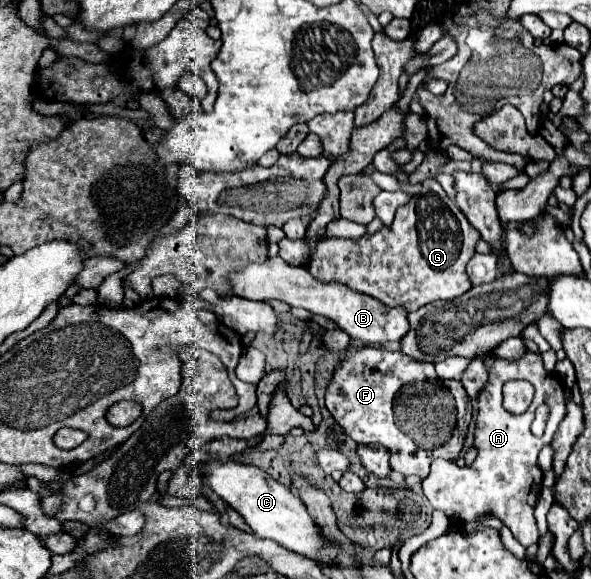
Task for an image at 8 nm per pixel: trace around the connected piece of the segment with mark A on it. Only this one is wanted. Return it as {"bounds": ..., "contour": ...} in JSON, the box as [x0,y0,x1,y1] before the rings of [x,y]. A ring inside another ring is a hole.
{"bounds":[423,350,567,546],"contour":[[[527,350],[525,356],[519,360],[497,358],[489,370],[487,384],[479,392],[479,412],[477,412],[477,420],[475,420],[475,448],[477,448],[475,462],[471,466],[459,468],[455,462],[435,460],[431,464],[431,474],[423,480],[423,492],[425,492],[427,500],[431,502],[433,510],[441,510],[449,518],[461,518],[463,522],[471,522],[471,520],[477,520],[481,516],[491,514],[491,516],[499,518],[513,532],[515,540],[521,542],[523,546],[537,544],[539,530],[537,530],[537,522],[535,522],[533,512],[535,512],[535,504],[537,504],[537,498],[541,492],[541,482],[543,482],[543,472],[537,464],[537,454],[545,444],[549,444],[553,440],[553,434],[557,432],[559,422],[565,418],[565,412],[567,412],[565,410],[565,388],[561,386],[557,376],[547,374],[547,370],[543,368],[541,352]],[[509,380],[529,380],[535,386],[535,406],[529,406],[529,410],[523,416],[513,416],[503,408],[502,387]],[[539,404],[549,404],[549,408],[551,408],[549,420],[547,420],[547,430],[541,438],[533,436],[533,432],[531,432],[531,422],[535,418],[535,410]]]}

